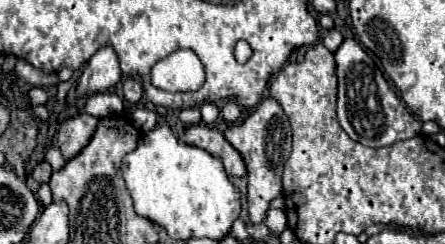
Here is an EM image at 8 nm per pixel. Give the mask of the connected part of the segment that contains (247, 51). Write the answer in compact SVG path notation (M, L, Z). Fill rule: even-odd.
M238 41L236 49L234 49L234 55L236 55L238 63L246 63L250 59L250 55L252 55L252 49L250 49L250 45L246 41Z

